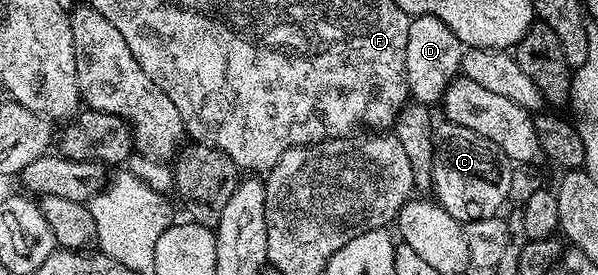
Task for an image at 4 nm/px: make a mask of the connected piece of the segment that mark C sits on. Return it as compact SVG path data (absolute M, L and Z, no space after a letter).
M442 124L434 126L435 146L433 147L431 189L436 202L460 223L494 216L499 211L498 208L506 204L512 175L512 162L507 160L505 154L496 145L489 143L489 139L477 135L477 131L469 131L469 127L460 125Z

